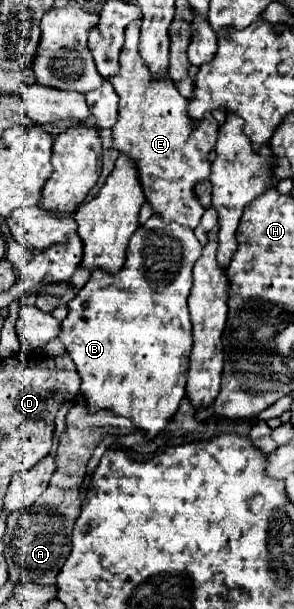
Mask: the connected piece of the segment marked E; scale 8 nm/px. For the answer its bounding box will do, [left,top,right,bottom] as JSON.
[108,20,218,228]

